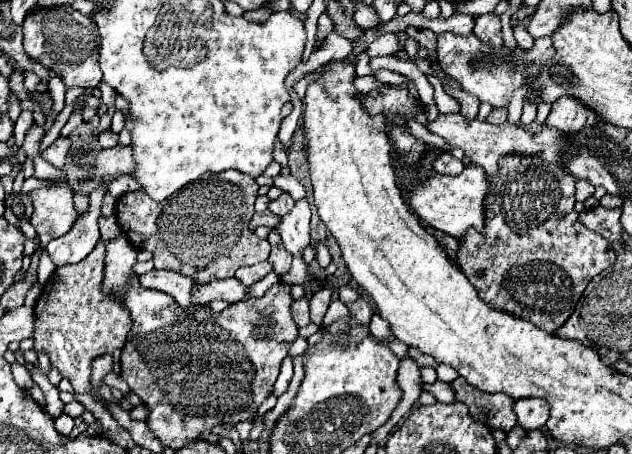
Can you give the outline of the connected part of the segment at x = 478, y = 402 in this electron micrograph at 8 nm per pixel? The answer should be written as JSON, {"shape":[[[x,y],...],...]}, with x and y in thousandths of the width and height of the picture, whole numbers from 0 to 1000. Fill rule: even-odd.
{"shape":[[[725,830],[712,844],[718,857],[722,883],[731,883],[744,901],[744,919],[769,932],[775,945],[794,945],[801,954],[810,949],[816,936],[816,914],[810,905],[810,883],[801,883],[801,870],[794,866],[775,866],[756,861],[753,852],[744,852],[737,835]]]}

